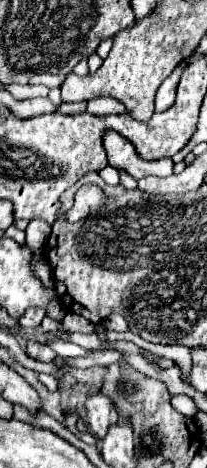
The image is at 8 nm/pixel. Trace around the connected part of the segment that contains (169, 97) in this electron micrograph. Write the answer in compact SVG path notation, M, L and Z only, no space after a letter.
M177 66L171 76L159 86L157 96L155 96L155 110L163 112L167 108L173 106L175 102L175 94L177 94L177 84L179 84L179 76L181 76L181 66Z

